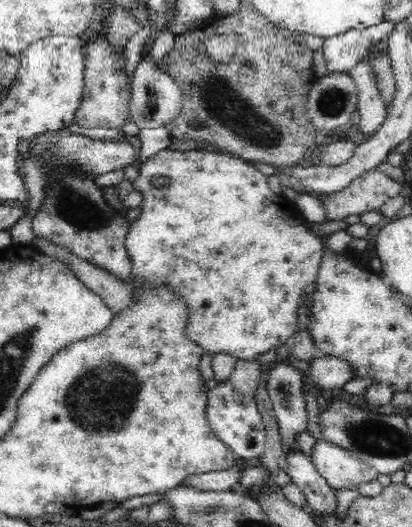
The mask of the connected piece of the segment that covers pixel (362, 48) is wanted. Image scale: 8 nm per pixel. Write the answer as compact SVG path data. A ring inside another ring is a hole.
M383 20L381 23L367 29L349 30L341 35L325 38L323 45L323 57L327 64L327 71L329 74L347 73L349 74L351 68L357 65L358 61L367 56L369 50L375 45L379 44L381 39L387 39L393 23Z

